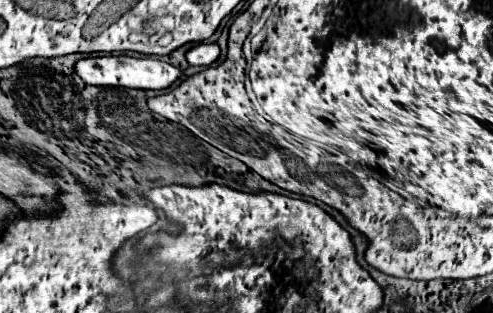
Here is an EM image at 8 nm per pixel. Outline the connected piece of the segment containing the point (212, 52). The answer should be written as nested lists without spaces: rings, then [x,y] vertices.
[[[198,44],[186,54],[186,60],[194,66],[210,66],[218,58],[220,58],[220,46],[218,44]]]

